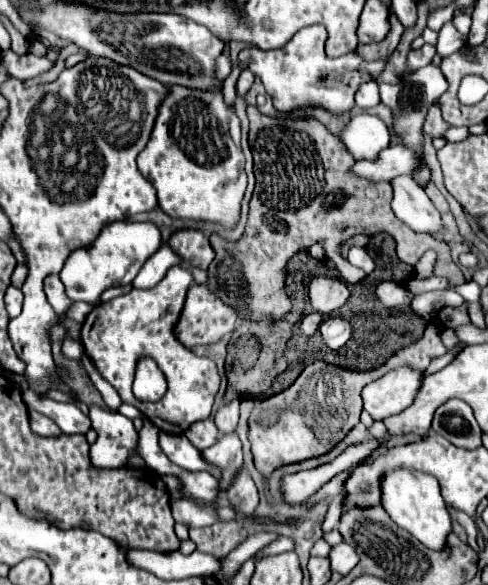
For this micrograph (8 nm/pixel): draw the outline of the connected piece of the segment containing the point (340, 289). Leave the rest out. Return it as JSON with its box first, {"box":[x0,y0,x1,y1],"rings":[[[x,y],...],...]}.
{"box":[307,276,349,314],"rings":[[[309,276],[307,290],[311,306],[321,314],[331,314],[339,310],[349,298],[349,286],[339,278],[325,278],[325,276]]]}

